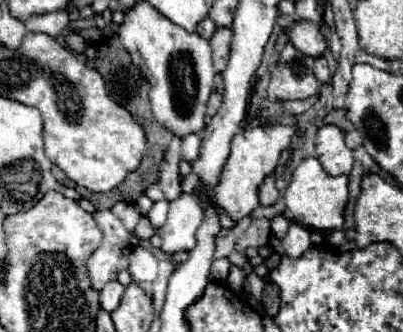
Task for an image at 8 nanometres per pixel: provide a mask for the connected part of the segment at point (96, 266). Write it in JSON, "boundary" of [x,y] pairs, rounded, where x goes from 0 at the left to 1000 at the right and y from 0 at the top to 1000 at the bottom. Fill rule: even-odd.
{"boundary":[[[238,636],[233,660],[253,690],[258,720],[253,738],[218,780],[218,822],[228,870],[248,877],[268,846],[288,840],[293,816],[318,804],[328,714],[278,636]]]}

